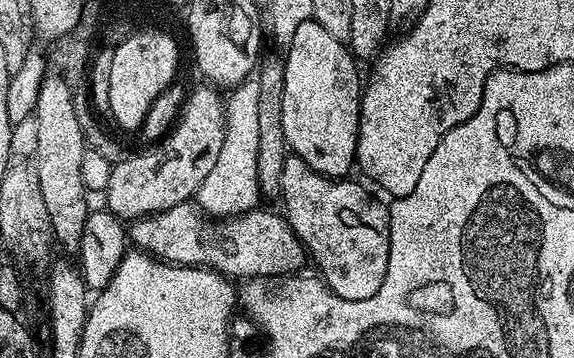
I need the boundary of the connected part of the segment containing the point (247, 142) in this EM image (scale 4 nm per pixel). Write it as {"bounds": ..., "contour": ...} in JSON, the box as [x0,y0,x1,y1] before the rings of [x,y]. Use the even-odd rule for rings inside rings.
{"bounds":[195,78,262,218],"contour":[[[255,78],[244,80],[232,89],[225,106],[225,137],[223,150],[211,174],[203,178],[195,197],[197,208],[206,217],[232,218],[243,212],[252,212],[262,199],[257,177],[257,155],[259,154],[259,82]]]}

